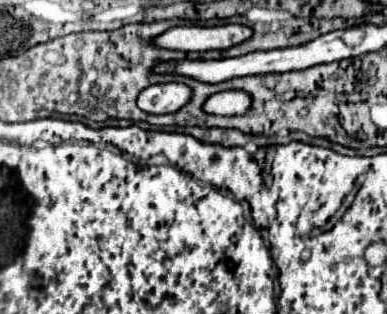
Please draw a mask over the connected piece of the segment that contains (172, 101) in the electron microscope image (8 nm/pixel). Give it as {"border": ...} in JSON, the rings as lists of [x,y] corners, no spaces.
{"border":[[[181,82],[153,84],[139,94],[137,106],[149,114],[171,114],[191,100],[191,88]]]}

